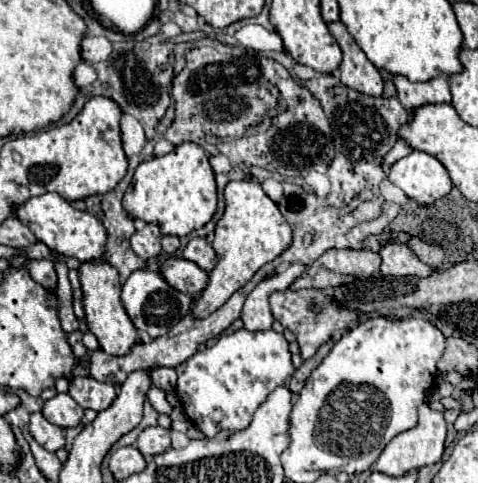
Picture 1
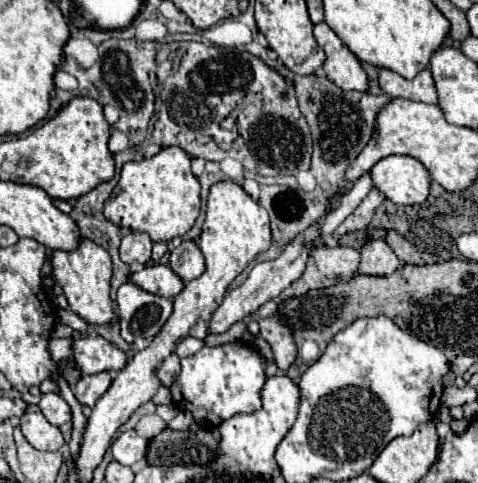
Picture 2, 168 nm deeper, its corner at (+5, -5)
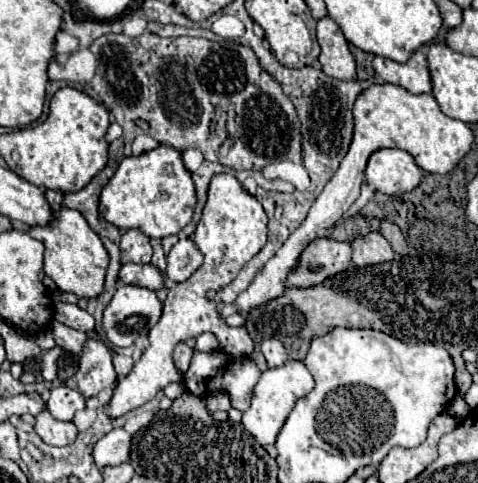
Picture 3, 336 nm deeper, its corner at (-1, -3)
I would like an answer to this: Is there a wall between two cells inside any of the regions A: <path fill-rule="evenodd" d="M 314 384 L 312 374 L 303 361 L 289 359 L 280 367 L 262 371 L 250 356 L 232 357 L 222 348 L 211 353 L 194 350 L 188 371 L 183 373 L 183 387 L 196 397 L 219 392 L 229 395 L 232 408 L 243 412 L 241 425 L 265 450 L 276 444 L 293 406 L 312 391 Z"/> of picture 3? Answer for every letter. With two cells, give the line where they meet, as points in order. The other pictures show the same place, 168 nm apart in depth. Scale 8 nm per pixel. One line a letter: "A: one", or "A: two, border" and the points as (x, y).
A: two, border (263, 371), (252, 389), (251, 403), (243, 412)

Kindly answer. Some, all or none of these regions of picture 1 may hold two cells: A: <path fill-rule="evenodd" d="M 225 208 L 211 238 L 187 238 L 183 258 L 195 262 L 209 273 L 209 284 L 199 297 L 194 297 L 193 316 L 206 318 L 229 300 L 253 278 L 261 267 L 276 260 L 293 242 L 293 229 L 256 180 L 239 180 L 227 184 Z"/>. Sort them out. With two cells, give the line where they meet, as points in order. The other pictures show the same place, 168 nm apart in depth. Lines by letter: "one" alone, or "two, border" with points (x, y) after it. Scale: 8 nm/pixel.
A: two, border (210, 238), (217, 260), (214, 266), (207, 272)

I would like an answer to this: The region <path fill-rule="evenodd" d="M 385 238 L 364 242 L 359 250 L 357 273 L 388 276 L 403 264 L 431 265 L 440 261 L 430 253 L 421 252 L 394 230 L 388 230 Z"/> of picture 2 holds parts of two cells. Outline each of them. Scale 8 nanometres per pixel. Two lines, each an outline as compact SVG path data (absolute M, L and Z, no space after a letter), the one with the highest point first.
M388 230L385 238L385 243L392 248L396 257L403 264L431 265L440 261L439 258L430 255L430 253L421 252L417 247L414 247L413 243L409 243L394 230Z
M368 239L359 250L359 274L388 276L402 266L402 261L383 239Z

